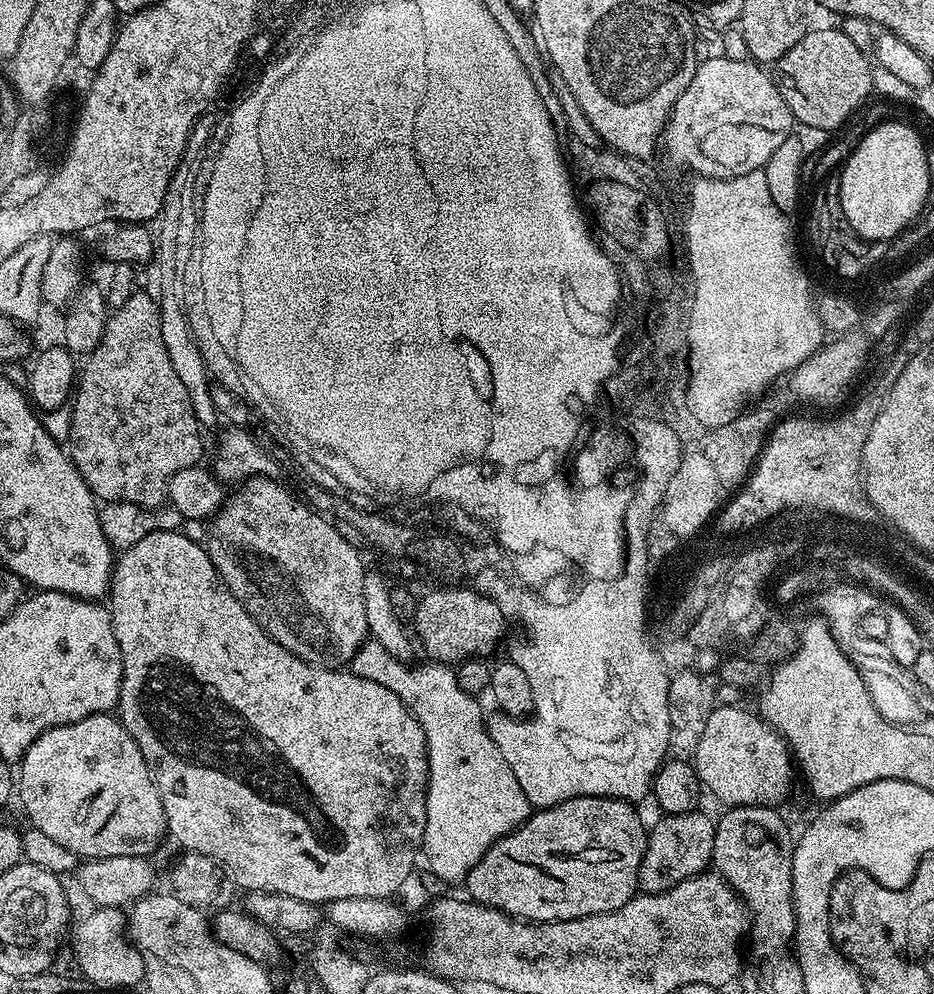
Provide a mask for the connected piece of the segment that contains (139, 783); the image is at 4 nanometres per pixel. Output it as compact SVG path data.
M97 714L87 716L73 724L63 724L57 728L46 730L26 750L26 754L18 761L18 768L20 768L20 776L18 772L18 796L20 792L20 804L24 807L25 814L28 815L29 821L27 823L31 827L42 831L52 841L64 846L66 850L72 851L78 858L83 858L85 861L118 858L119 855L134 855L148 858L151 857L151 852L163 840L166 840L168 823L162 810L162 798L158 794L158 786L146 766L146 758L142 758L142 750L138 750L134 738L130 738L130 734L124 729L124 725L120 723L115 715Z

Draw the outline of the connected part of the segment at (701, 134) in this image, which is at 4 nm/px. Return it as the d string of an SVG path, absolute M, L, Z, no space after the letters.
M716 54L713 60L708 60L705 64L703 61L697 67L690 86L686 86L678 102L674 102L672 113L668 116L662 148L668 151L669 158L676 164L693 168L696 174L709 171L708 160L716 167L713 169L724 176L741 176L750 168L763 168L774 150L794 132L794 119L790 108L783 100L775 79L763 71L767 72L751 59L727 60L722 54Z

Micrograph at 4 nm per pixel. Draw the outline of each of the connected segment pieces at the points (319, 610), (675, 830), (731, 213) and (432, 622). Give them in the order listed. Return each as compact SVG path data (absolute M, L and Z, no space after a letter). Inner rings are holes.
M256 481L255 484L249 484L244 493L241 493L240 497L234 500L232 504L225 500L220 505L220 511L211 517L208 526L206 547L210 562L214 562L218 574L224 585L230 590L230 594L234 594L234 598L238 598L238 602L242 602L244 609L252 615L254 622L258 622L258 626L262 626L262 630L266 630L268 637L274 642L278 642L278 646L290 650L290 654L302 658L302 662L310 662L319 668L340 670L351 665L354 654L366 643L370 636L368 627L364 624L364 610L361 607L360 564L357 564L355 553L340 540L339 536L336 536L336 533L328 528L328 525L318 520L316 516L312 516L308 509L301 508L295 500L289 499L288 494L281 492L276 485Z
M693 810L673 816L664 814L653 828L651 825L648 845L642 854L640 867L638 888L641 893L665 892L678 886L678 882L705 871L711 865L716 820L700 811Z
M704 174L696 181L692 180L690 186L695 191L695 200L692 200L692 216L689 221L689 239L685 243L692 252L692 265L696 271L696 304L692 315L692 363L689 365L692 371L691 401L692 410L704 423L720 424L724 420L730 422L743 411L741 401L754 392L759 392L764 384L768 385L772 377L777 373L785 372L792 368L797 361L803 360L807 352L820 340L820 328L816 328L816 316L812 316L812 308L808 308L808 296L804 296L804 280L800 280L800 272L792 268L792 260L788 260L788 252L794 251L790 246L789 231L776 210L764 208L760 214L748 214L748 200L732 200L732 184L724 181L720 174Z
M436 586L431 589L433 592L428 592L420 601L416 604L416 632L414 628L414 636L418 641L420 639L420 644L424 647L424 652L428 655L427 659L432 662L439 662L449 666L455 666L460 663L461 660L471 660L473 658L484 658L489 654L487 652L492 652L496 648L496 643L504 636L504 616L506 620L506 612L501 605L497 604L495 600L491 600L488 596L480 596L479 599L475 598L471 593L471 588L449 588L447 586Z

